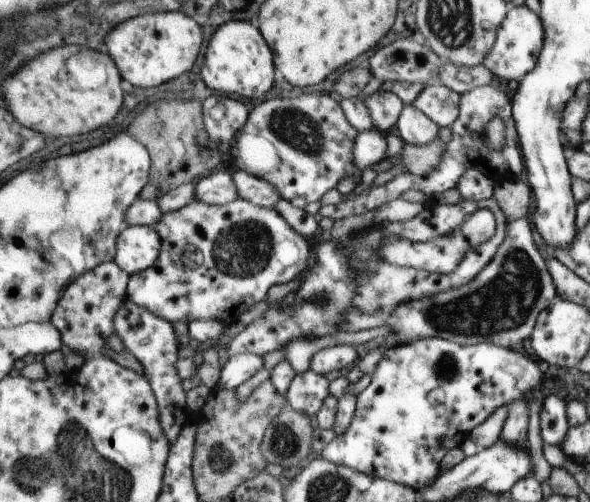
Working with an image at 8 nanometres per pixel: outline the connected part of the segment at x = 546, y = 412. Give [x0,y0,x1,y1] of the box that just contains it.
[539,394,568,446]

